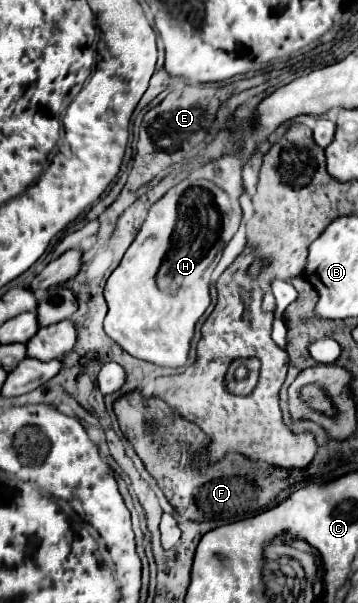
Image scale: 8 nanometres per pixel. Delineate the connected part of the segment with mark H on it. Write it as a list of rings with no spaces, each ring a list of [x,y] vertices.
[[[239,144],[235,150],[193,170],[189,178],[173,186],[163,198],[159,198],[151,206],[133,244],[129,246],[119,266],[109,276],[105,286],[105,300],[109,304],[109,312],[105,318],[105,332],[131,356],[161,366],[183,366],[187,362],[195,322],[203,316],[203,312],[211,304],[209,294],[211,272],[221,260],[223,248],[227,246],[227,242],[233,238],[233,234],[241,224],[239,196],[243,194],[243,166],[245,166],[245,152],[243,144]]]

